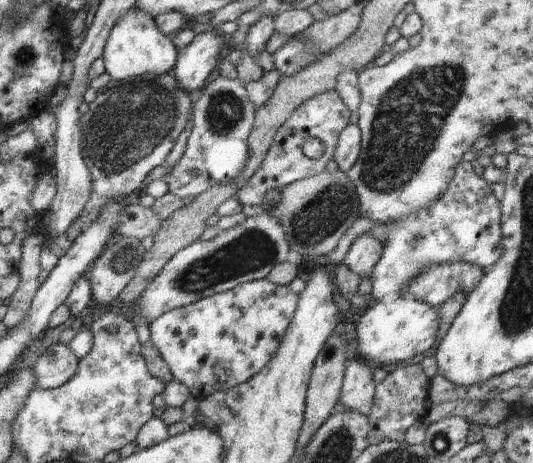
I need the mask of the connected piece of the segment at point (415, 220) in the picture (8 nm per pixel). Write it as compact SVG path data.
M470 162L458 164L447 190L429 208L401 215L399 220L391 220L384 225L387 227L385 241L388 241L388 247L383 248L381 258L369 273L372 295L382 301L401 295L408 289L409 283L430 266L466 262L485 271L502 255L501 201L492 193L490 183L476 175Z

